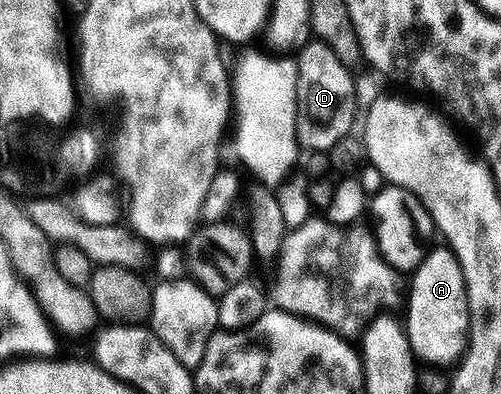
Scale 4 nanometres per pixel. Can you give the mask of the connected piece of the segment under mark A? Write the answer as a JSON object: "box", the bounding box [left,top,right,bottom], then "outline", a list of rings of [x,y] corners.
{"box":[404,248,470,368],"outline":[[[448,248],[441,249],[427,249],[422,255],[422,262],[412,271],[411,278],[414,279],[410,282],[404,329],[415,359],[439,368],[450,368],[466,353],[466,339],[470,337],[470,313],[464,272],[460,272],[460,264],[453,252]]]}

